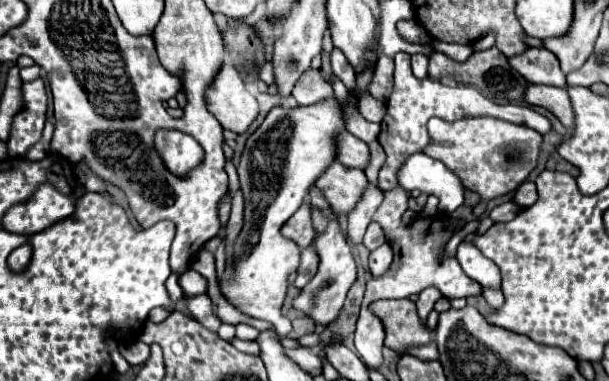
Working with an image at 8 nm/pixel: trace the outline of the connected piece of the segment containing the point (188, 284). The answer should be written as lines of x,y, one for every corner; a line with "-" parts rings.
186,270
182,276
180,276
180,286
184,290
184,296
198,296
202,292
206,292
208,288
208,280
200,274
196,276
190,276
190,270

